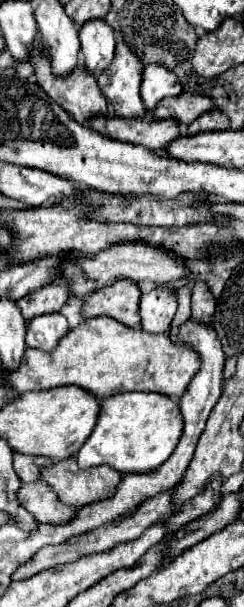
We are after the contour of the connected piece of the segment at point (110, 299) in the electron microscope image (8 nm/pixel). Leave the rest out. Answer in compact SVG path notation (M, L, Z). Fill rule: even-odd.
M114 281L108 287L96 289L82 305L82 315L108 315L126 327L140 327L140 287L134 281Z

